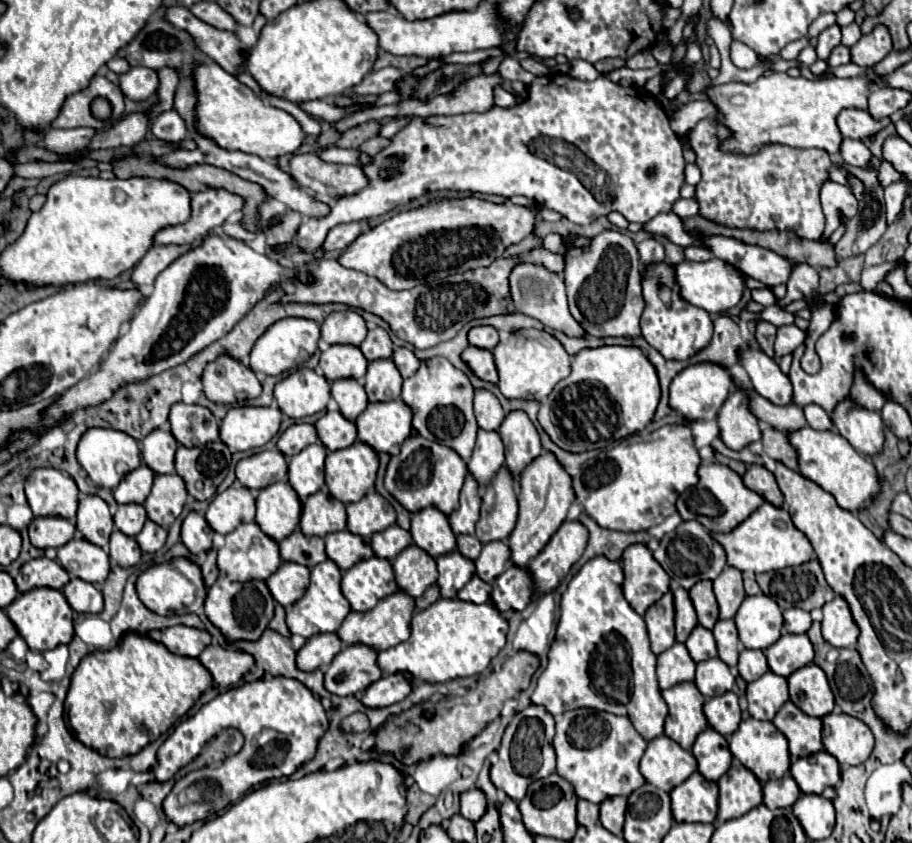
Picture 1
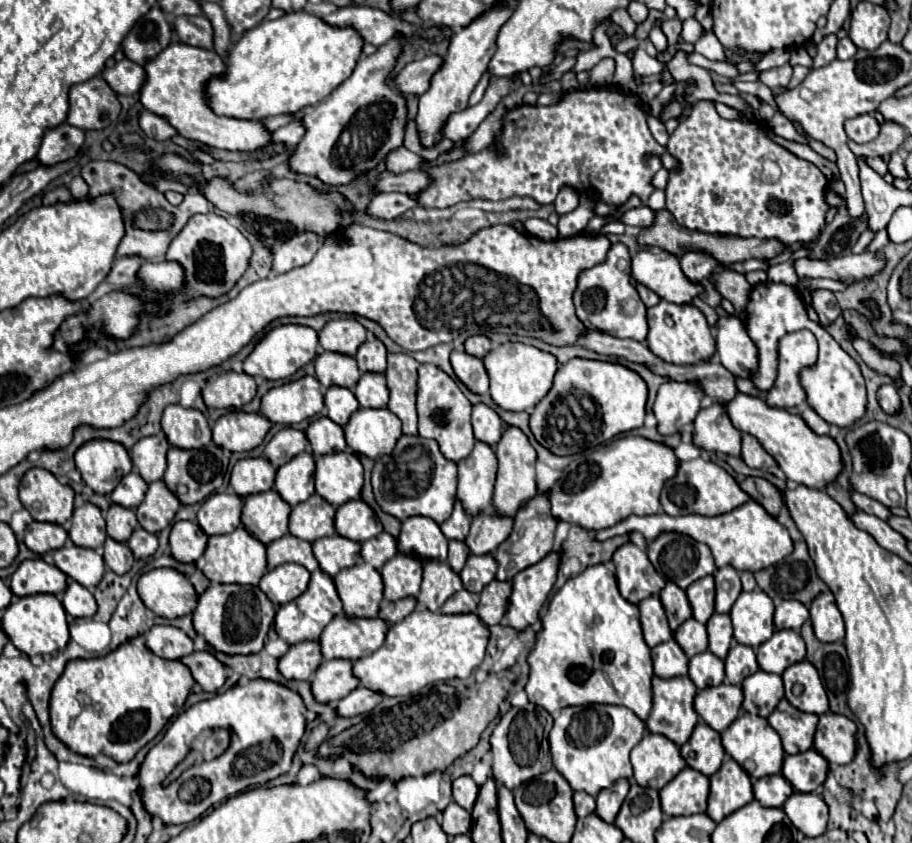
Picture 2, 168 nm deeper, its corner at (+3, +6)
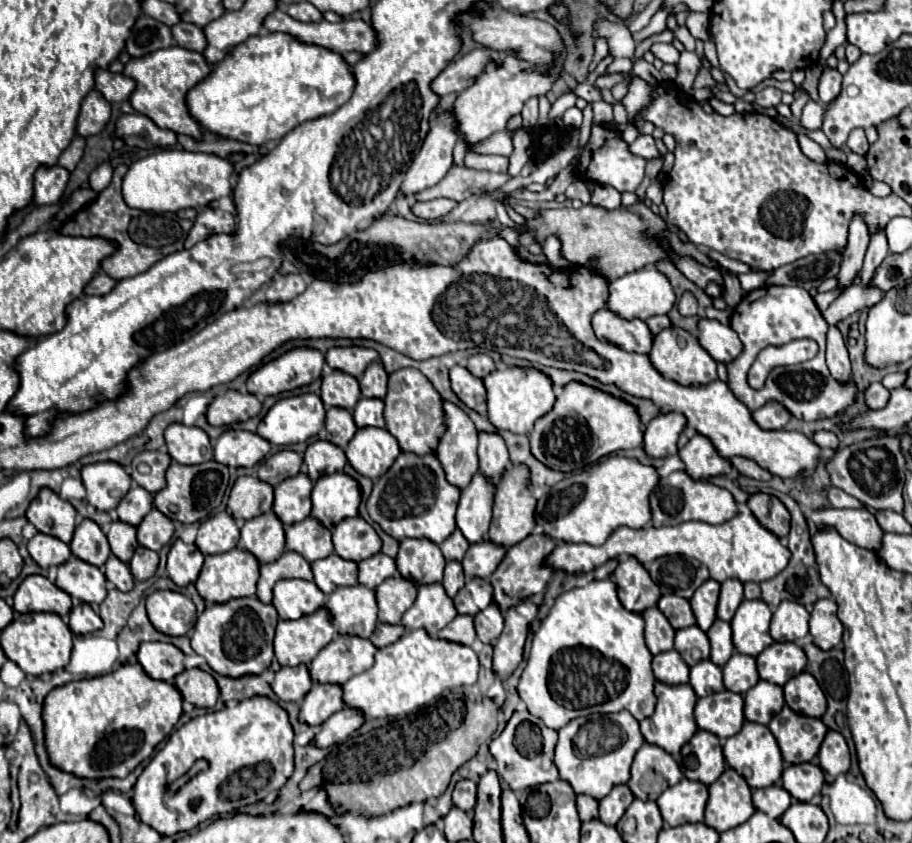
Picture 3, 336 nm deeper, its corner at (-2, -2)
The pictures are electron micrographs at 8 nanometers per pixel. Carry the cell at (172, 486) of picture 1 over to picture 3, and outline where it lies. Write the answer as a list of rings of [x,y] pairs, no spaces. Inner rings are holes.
[[[152,508],[138,526],[138,544],[154,552],[160,552],[160,548],[168,544],[172,536],[174,536],[174,522],[162,516],[162,512],[158,512],[156,508]]]

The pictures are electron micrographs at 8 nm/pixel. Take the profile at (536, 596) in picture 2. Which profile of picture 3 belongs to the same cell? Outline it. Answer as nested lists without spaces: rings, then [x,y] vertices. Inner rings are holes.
[[[524,600],[518,608],[510,608],[510,612],[504,614],[504,630],[494,644],[492,656],[492,672],[500,680],[508,680],[522,662],[524,642],[528,636],[530,622],[536,618],[536,612],[538,606],[534,606],[530,600]]]

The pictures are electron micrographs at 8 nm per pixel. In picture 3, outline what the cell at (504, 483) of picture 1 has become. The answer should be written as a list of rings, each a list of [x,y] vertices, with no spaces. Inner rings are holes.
[[[484,540],[482,544],[472,544],[462,560],[466,578],[488,578],[504,558],[506,548],[498,548]]]

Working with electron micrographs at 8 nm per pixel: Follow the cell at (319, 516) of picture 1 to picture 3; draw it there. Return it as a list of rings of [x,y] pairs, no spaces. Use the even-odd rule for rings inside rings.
[[[308,516],[306,520],[286,528],[286,550],[298,552],[308,562],[328,558],[334,552],[330,530],[322,528],[318,520]]]

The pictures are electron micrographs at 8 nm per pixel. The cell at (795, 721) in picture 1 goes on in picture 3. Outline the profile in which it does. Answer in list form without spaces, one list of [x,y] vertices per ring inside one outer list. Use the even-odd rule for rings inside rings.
[[[786,706],[774,716],[768,728],[778,740],[786,764],[802,764],[816,760],[820,744],[828,732],[822,720],[798,716],[794,710]]]

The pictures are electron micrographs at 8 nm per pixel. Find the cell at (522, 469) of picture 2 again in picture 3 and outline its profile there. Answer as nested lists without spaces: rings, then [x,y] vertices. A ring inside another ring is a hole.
[[[512,466],[512,470],[506,470],[500,484],[496,486],[494,512],[492,512],[488,540],[492,544],[510,548],[510,546],[522,542],[526,536],[530,536],[536,526],[534,524],[534,504],[536,504],[536,498],[532,496],[532,492],[528,488],[528,468],[526,466]]]

